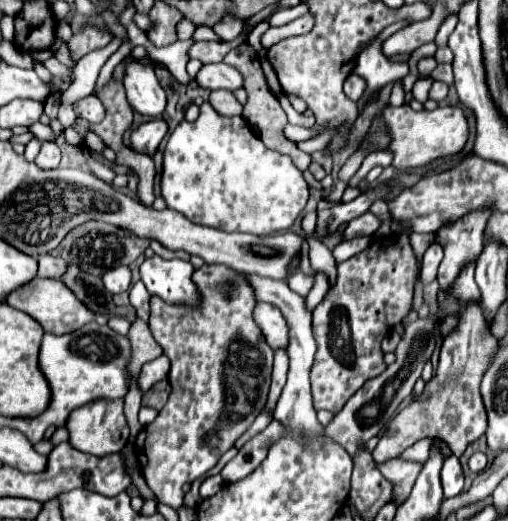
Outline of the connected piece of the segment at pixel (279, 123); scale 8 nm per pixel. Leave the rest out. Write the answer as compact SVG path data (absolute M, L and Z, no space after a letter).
M236 47L234 51L228 53L228 59L224 59L224 63L236 67L236 69L242 73L242 77L244 77L244 89L246 89L246 93L248 93L248 101L246 101L244 113L242 113L244 119L246 119L256 131L260 131L260 139L264 141L264 145L266 145L268 149L278 151L278 153L284 153L284 155L290 155L292 161L294 161L294 165L296 165L300 171L306 171L308 165L310 165L310 155L304 153L304 151L300 151L294 141L290 141L288 137L284 137L284 127L286 127L286 123L288 123L286 113L284 113L284 109L280 107L280 103L278 103L278 99L274 97L274 93L270 91L270 87L268 87L268 83L266 83L266 77L264 77L264 71L262 71L262 67L260 67L260 61L254 59L254 49L252 49L252 47Z

